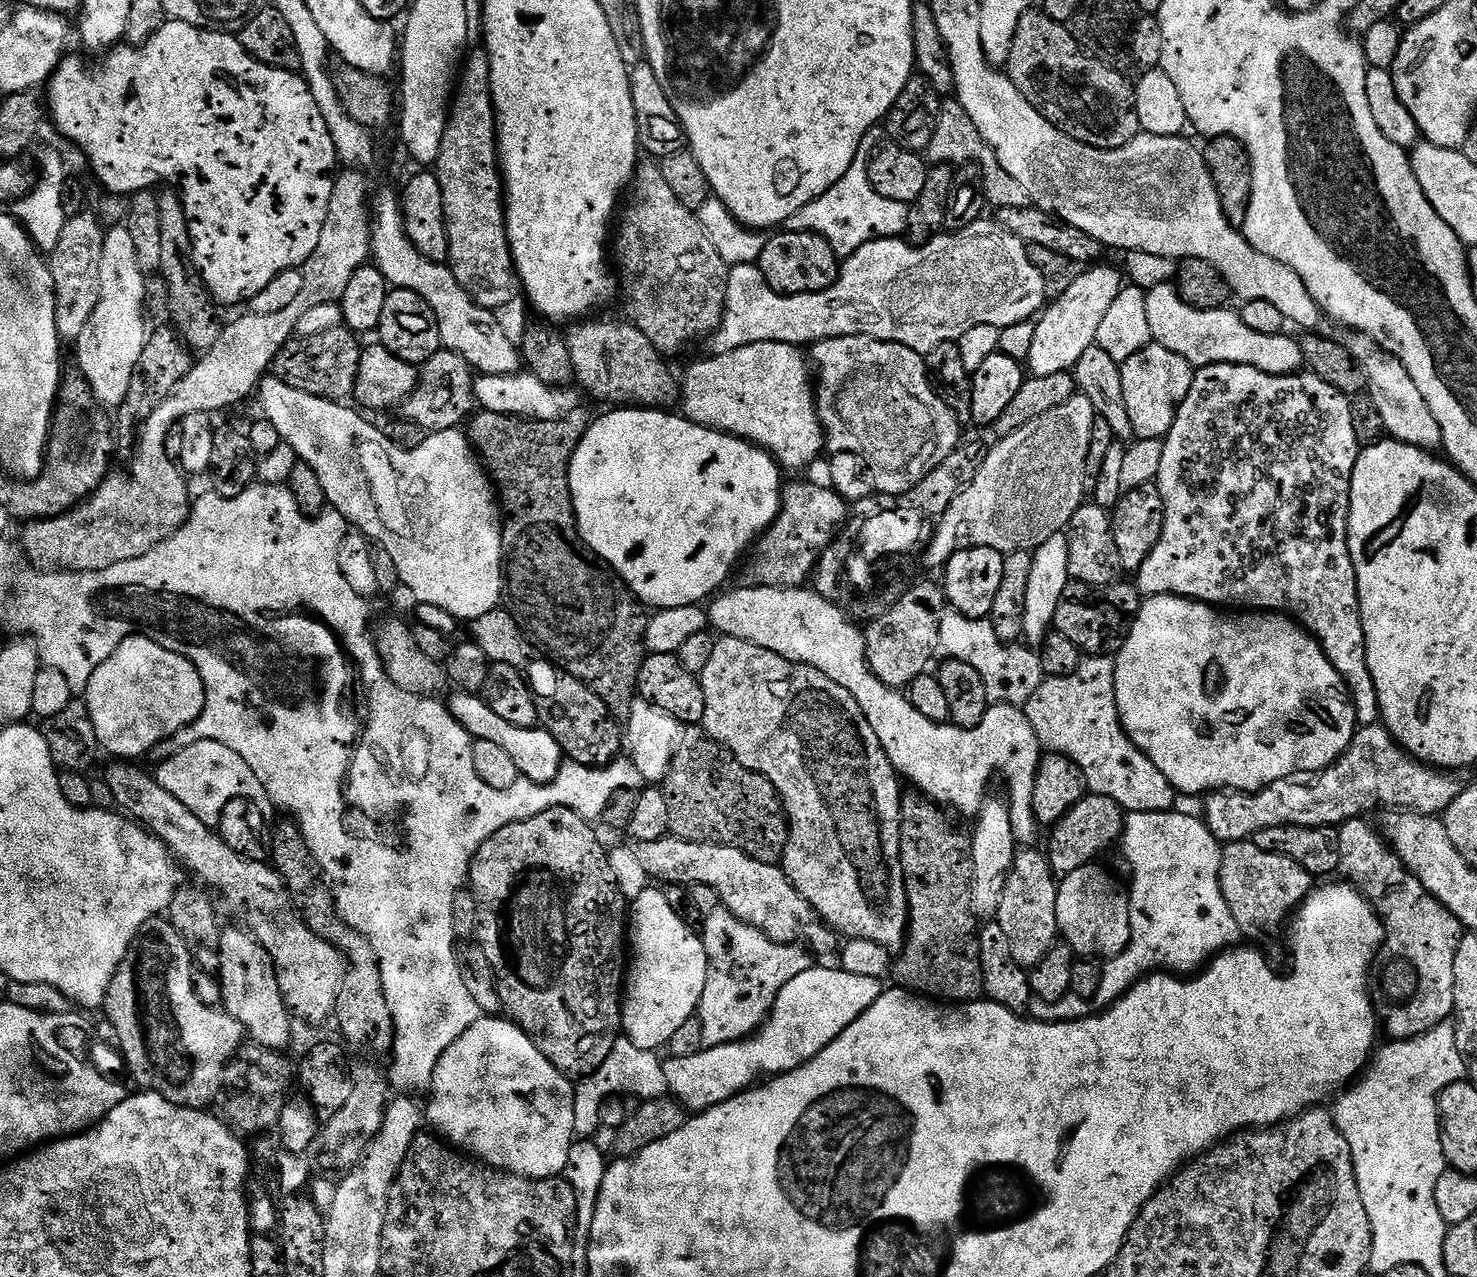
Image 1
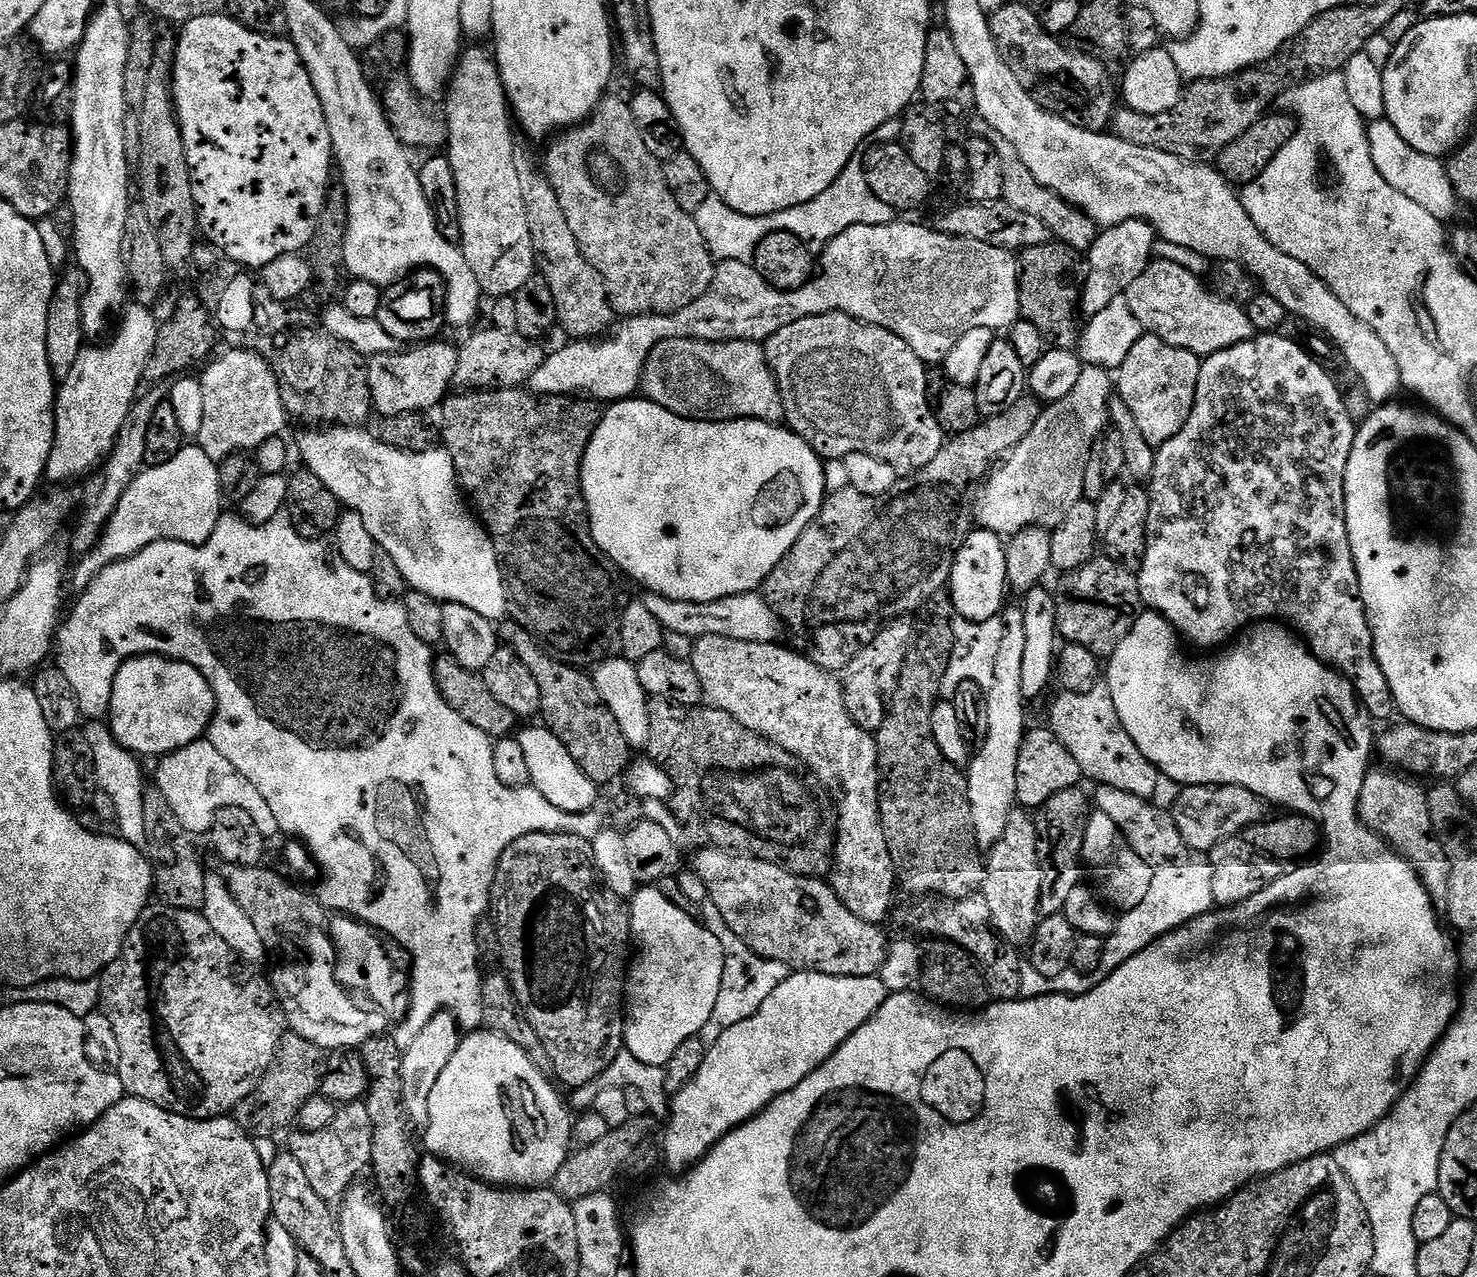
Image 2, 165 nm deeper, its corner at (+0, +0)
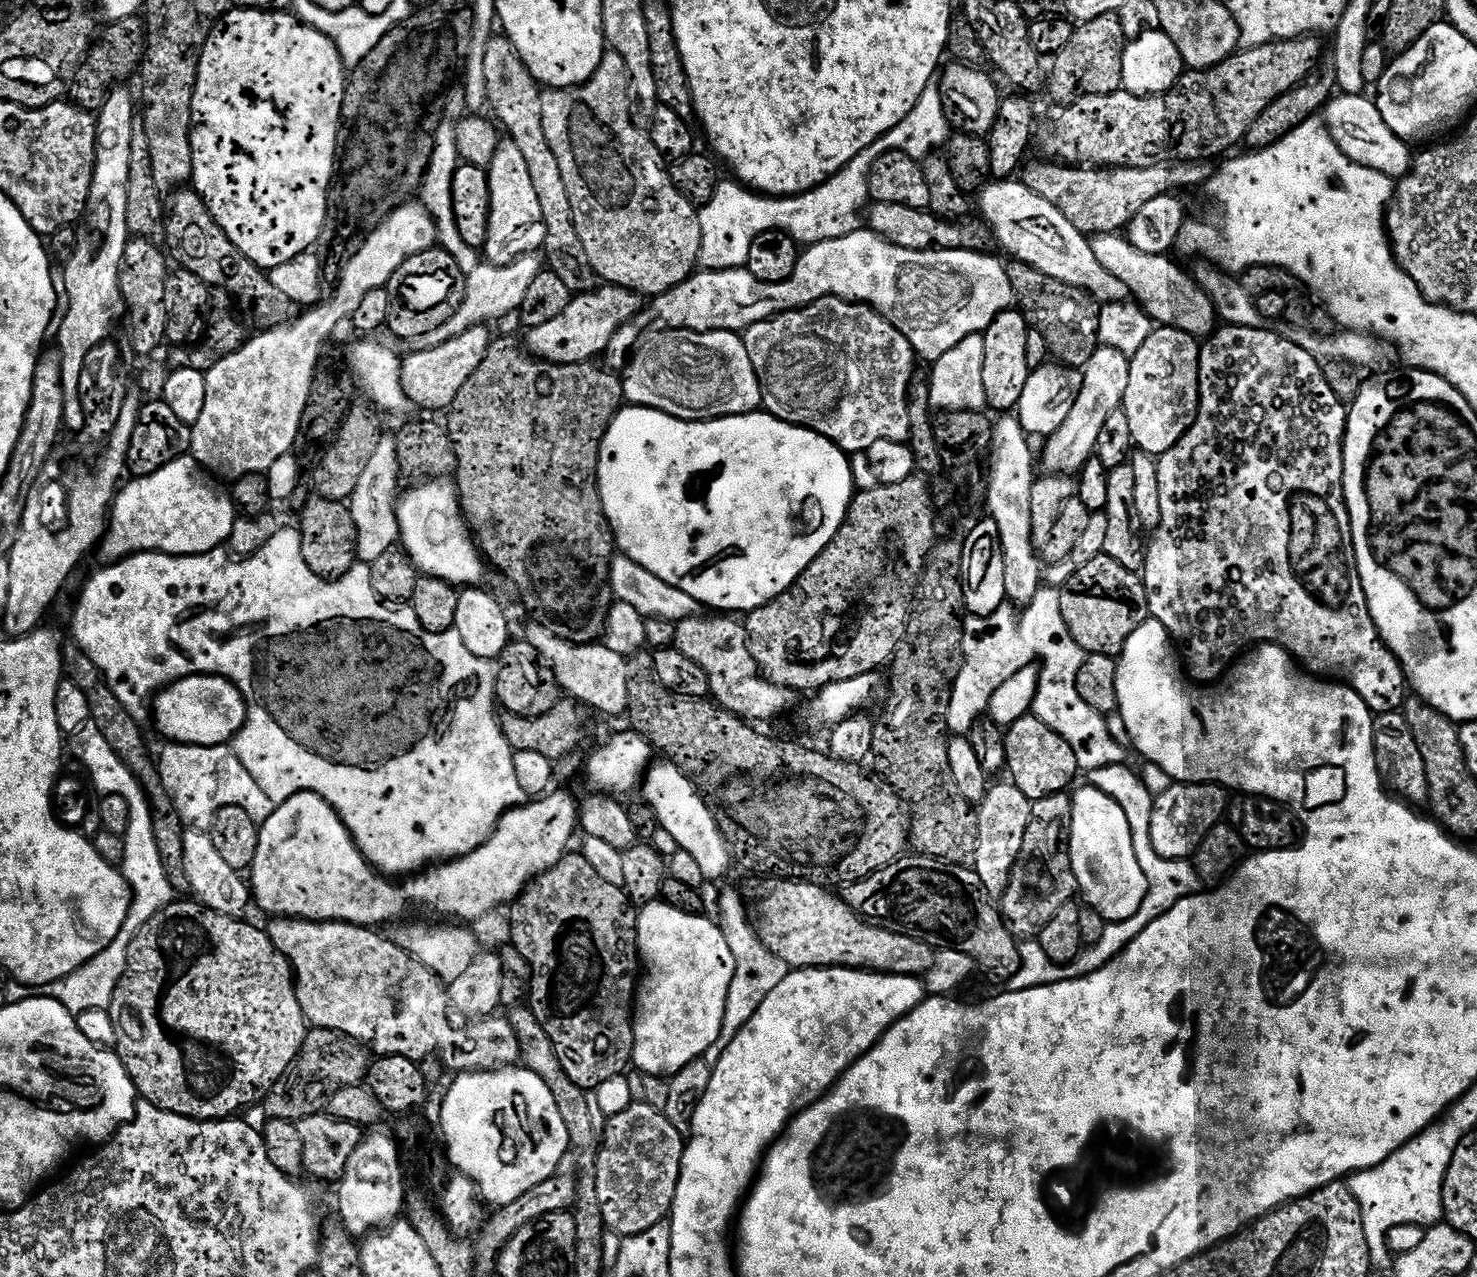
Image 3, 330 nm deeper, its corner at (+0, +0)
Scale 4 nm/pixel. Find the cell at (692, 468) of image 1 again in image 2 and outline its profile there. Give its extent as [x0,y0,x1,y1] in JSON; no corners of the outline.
[580,398,826,604]

